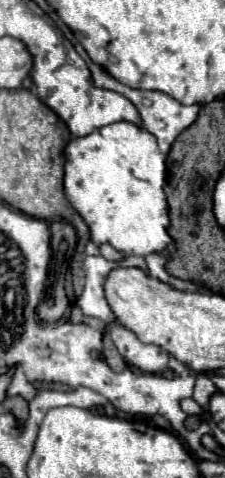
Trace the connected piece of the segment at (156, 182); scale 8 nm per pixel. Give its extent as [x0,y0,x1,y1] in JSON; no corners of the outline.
[65,123,173,255]

